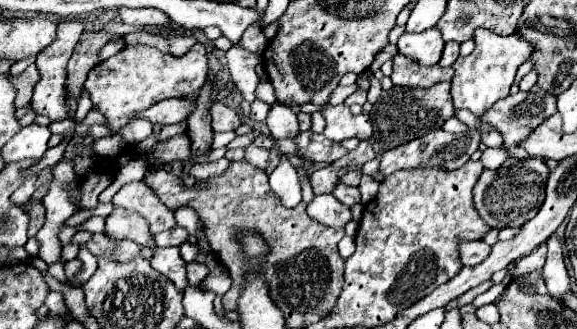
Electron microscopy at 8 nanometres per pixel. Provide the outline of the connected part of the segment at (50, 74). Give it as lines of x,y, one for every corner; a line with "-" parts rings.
68,19
68,21
60,21
58,23
58,31
56,31
56,39
54,43
50,43
46,49
42,49
38,55
36,55
36,67
40,71
40,83
36,85
34,89
34,95
32,95
32,101
30,101
30,109
36,113
36,115
46,115
50,117
52,121
56,119
66,119
68,117
68,105
66,105
66,89
64,89
64,81
66,81
66,63
80,39
80,33
82,33
84,25
80,19

